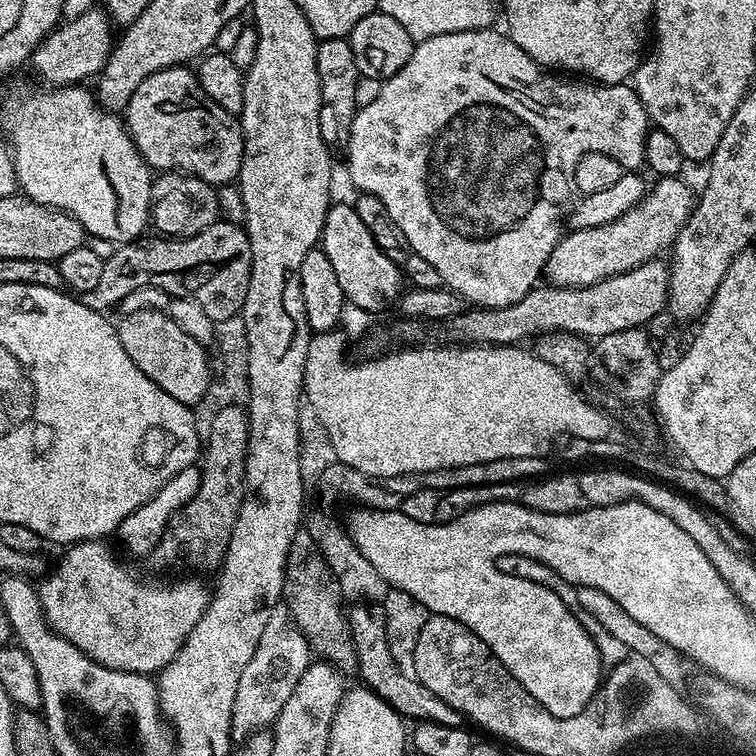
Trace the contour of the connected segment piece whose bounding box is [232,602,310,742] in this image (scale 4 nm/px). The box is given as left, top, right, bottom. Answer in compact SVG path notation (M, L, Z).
M281 602L270 610L262 638L258 638L258 650L254 650L254 658L246 662L246 670L242 670L242 678L238 678L238 694L234 694L232 711L233 741L243 742L255 732L275 724L282 706L286 706L309 663L310 649L306 638L302 630L298 630L288 607Z

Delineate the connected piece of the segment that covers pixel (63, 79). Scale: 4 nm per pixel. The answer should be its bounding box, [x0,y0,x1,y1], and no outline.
[30,6,114,88]

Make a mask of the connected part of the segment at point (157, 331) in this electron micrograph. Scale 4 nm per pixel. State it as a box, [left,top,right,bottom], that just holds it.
[117,308,212,408]

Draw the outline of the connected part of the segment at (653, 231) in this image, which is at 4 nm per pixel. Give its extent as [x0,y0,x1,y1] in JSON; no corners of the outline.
[542,176,694,288]

